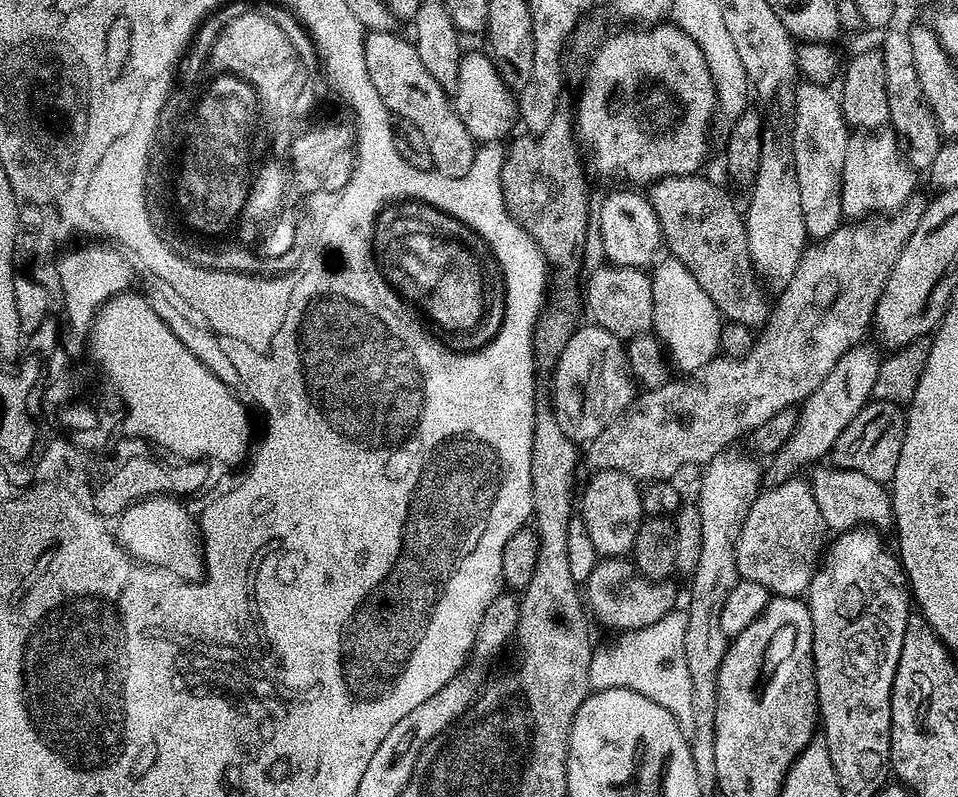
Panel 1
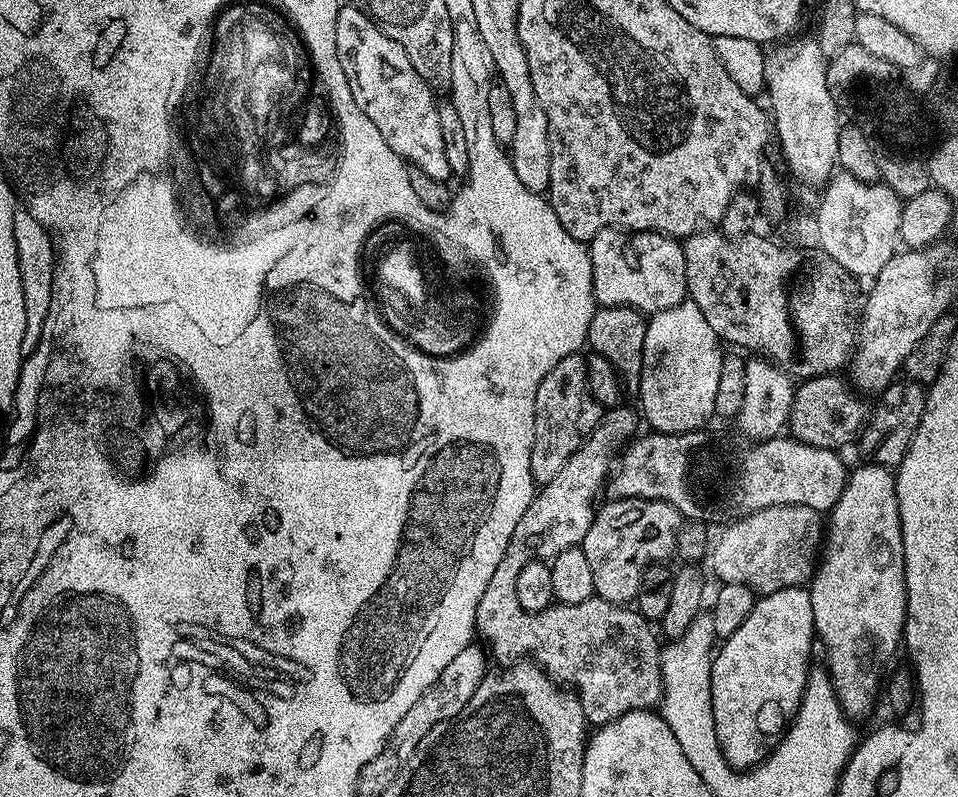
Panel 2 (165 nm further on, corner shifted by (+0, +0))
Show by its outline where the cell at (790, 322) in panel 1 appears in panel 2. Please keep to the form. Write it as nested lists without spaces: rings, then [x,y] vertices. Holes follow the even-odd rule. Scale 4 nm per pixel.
[[[625,406],[609,407],[600,417],[600,424],[595,428],[584,444],[566,460],[565,465],[550,482],[541,485],[533,495],[531,504],[526,508],[506,544],[506,554],[502,554],[502,562],[494,566],[494,574],[486,582],[486,590],[480,595],[478,610],[474,614],[474,628],[479,639],[490,649],[491,655],[496,656],[500,662],[516,662],[521,658],[531,658],[539,664],[553,680],[564,686],[571,686],[584,711],[585,721],[589,725],[599,726],[609,724],[627,712],[639,708],[655,709],[660,703],[664,690],[664,683],[660,677],[661,641],[656,641],[652,633],[653,625],[641,615],[634,615],[633,609],[628,606],[621,607],[613,616],[604,616],[600,620],[600,628],[572,628],[572,624],[564,616],[553,614],[533,614],[522,610],[516,597],[516,579],[519,571],[532,559],[551,560],[562,550],[577,547],[583,543],[593,518],[596,505],[593,502],[600,490],[602,481],[596,476],[597,470],[607,473],[614,463],[614,457],[623,449],[629,440],[637,435],[637,413],[632,413]]]

